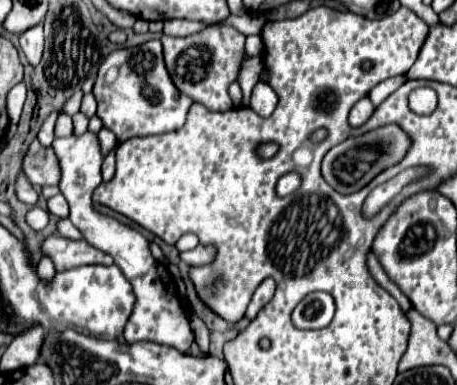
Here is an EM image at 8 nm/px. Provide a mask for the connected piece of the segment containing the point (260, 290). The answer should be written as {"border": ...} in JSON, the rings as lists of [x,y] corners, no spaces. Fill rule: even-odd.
{"border":[[[266,278],[266,280],[256,288],[256,292],[254,292],[254,296],[252,296],[252,302],[250,302],[248,310],[246,310],[246,316],[248,316],[250,320],[258,314],[258,310],[260,310],[262,306],[266,306],[266,304],[272,300],[274,290],[276,290],[276,282],[274,282],[272,278]]]}

